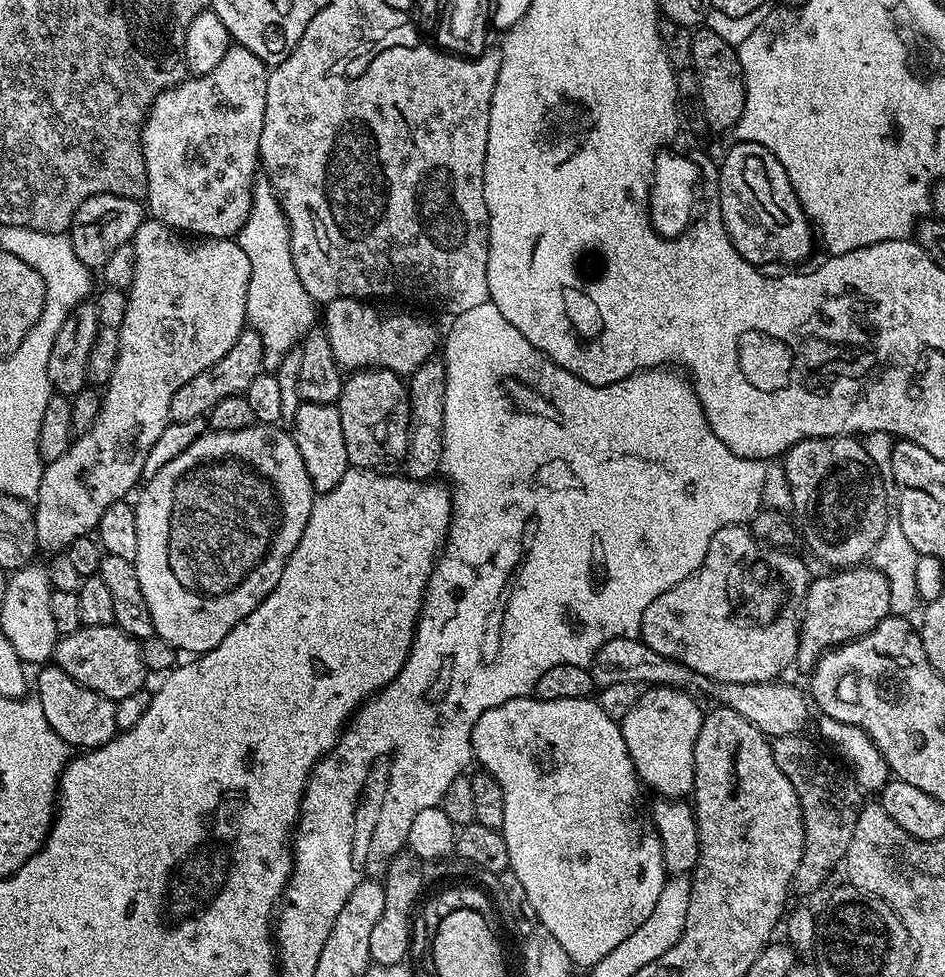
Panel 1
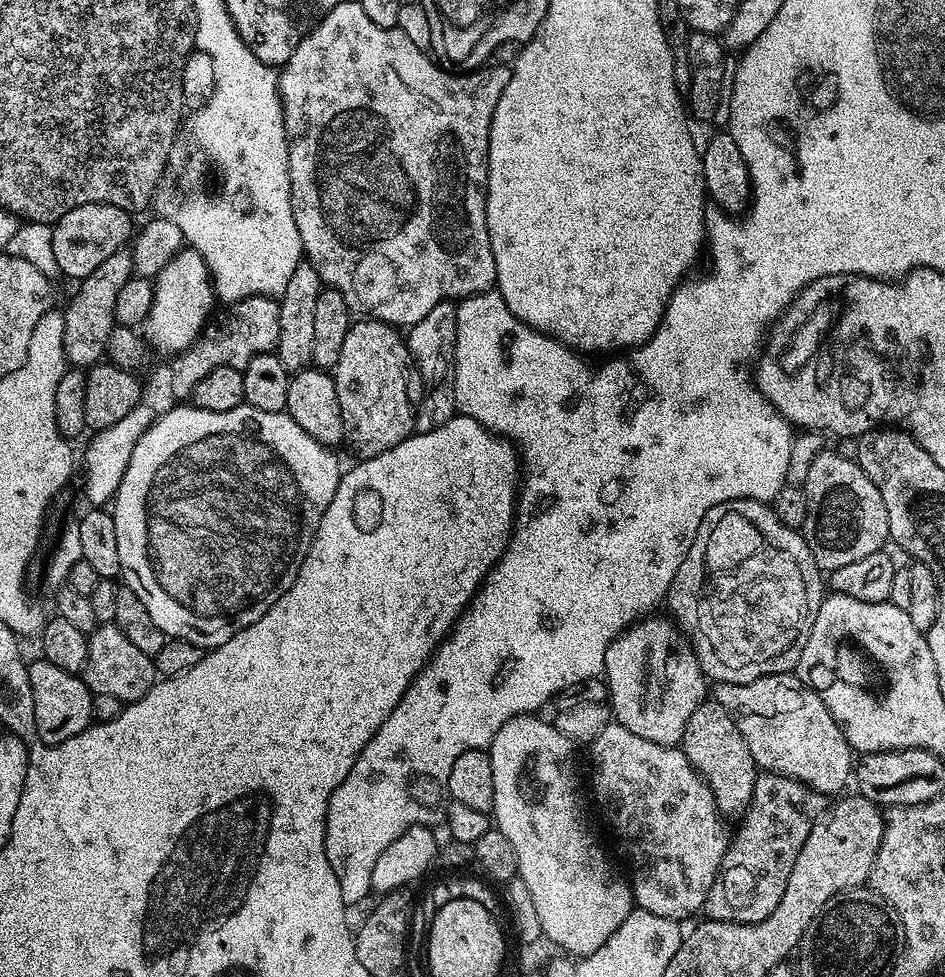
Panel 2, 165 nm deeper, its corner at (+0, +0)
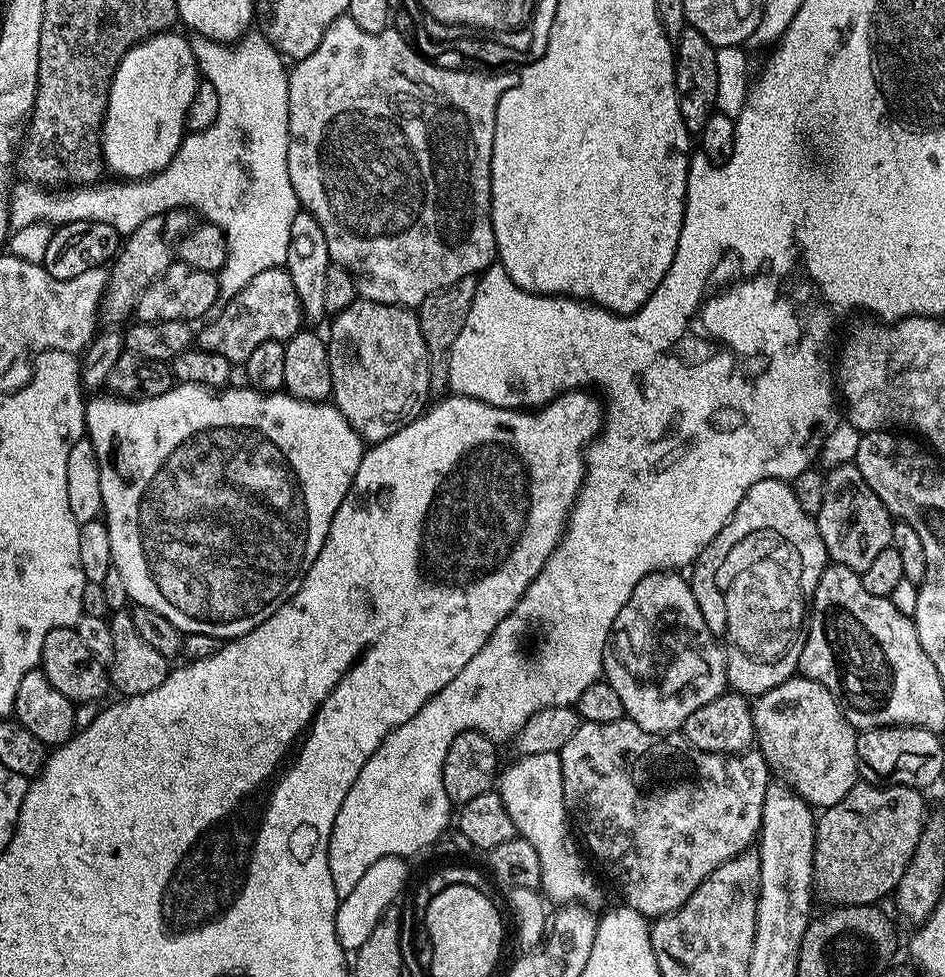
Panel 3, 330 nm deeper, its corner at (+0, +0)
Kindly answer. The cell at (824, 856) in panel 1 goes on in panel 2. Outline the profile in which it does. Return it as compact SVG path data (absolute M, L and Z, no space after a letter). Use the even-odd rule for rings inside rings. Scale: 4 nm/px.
M765 771L757 775L752 798L742 814L744 822L737 832L735 829L720 866L718 893L728 911L727 919L737 924L757 924L774 914L782 894L786 894L786 882L790 882L798 850L810 838L810 830L825 807L825 793L807 788L794 778Z

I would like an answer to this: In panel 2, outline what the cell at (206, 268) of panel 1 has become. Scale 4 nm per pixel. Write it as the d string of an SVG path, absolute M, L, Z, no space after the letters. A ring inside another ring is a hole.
M191 246L181 248L154 278L150 314L142 325L142 335L148 341L149 349L153 353L161 352L165 358L187 350L199 338L200 331L213 315L212 304L216 303L212 274L202 254L198 254Z

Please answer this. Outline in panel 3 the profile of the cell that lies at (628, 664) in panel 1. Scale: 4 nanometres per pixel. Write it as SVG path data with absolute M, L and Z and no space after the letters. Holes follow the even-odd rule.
M803 674L791 676L786 682L764 692L751 705L752 721L756 731L755 743L764 755L769 769L790 785L813 809L823 810L842 802L846 794L858 783L858 750L856 749L857 729L844 716L839 702L816 680L809 680Z

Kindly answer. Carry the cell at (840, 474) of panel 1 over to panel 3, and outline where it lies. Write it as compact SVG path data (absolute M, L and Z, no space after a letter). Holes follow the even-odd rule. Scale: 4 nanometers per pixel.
M855 463L843 464L825 475L822 510L818 510L814 519L822 534L829 561L855 572L864 572L866 566L870 566L870 562L874 562L874 558L878 558L878 554L892 543L893 517L889 516L878 494L870 490Z

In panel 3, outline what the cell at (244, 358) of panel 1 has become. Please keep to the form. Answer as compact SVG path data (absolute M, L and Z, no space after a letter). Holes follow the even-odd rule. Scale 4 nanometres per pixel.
M287 267L262 270L262 274L250 278L250 282L246 282L246 286L242 286L242 290L238 290L238 294L231 296L225 304L228 305L224 309L221 307L201 332L199 329L198 344L206 352L222 354L222 358L234 366L243 365L250 354L254 354L254 349L262 346L262 342L287 342L294 333L301 331L300 303L298 294L294 292L294 282L290 282Z

